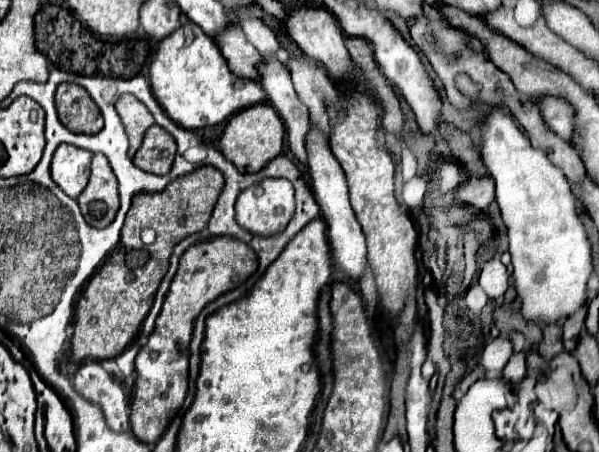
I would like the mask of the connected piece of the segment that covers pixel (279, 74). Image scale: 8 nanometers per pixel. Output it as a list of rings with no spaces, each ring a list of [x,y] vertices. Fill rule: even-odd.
[[[276,59],[264,61],[260,65],[260,83],[268,93],[272,107],[284,121],[288,135],[288,149],[298,159],[298,163],[308,169],[308,153],[306,153],[306,137],[310,133],[310,117],[306,105],[302,105],[300,97],[294,91],[290,73]]]

